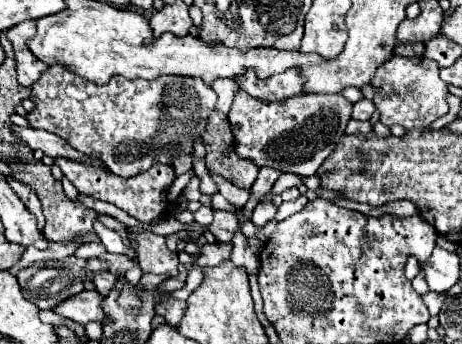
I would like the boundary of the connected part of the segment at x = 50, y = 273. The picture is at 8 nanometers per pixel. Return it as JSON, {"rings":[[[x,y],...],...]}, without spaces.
{"rings":[[[74,255],[54,261],[54,263],[32,263],[30,267],[18,271],[18,283],[22,295],[38,305],[40,309],[52,309],[60,301],[80,293],[86,279],[84,261]]]}

